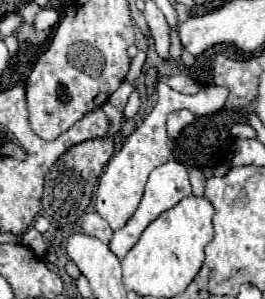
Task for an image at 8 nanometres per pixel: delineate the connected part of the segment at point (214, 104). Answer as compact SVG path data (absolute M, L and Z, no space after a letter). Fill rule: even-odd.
M159 81L157 95L159 95L159 101L157 101L155 109L127 137L125 145L111 157L111 161L105 167L105 173L99 177L95 211L111 225L111 229L119 229L131 219L131 215L135 213L135 209L143 197L143 187L147 183L149 173L173 157L173 145L169 145L169 135L165 135L167 115L177 109L199 111L199 115L211 115L215 111L221 111L225 107L229 89L223 85L207 85L207 87L201 87L199 93L195 93L195 95L183 95L183 93L169 89L163 81Z

